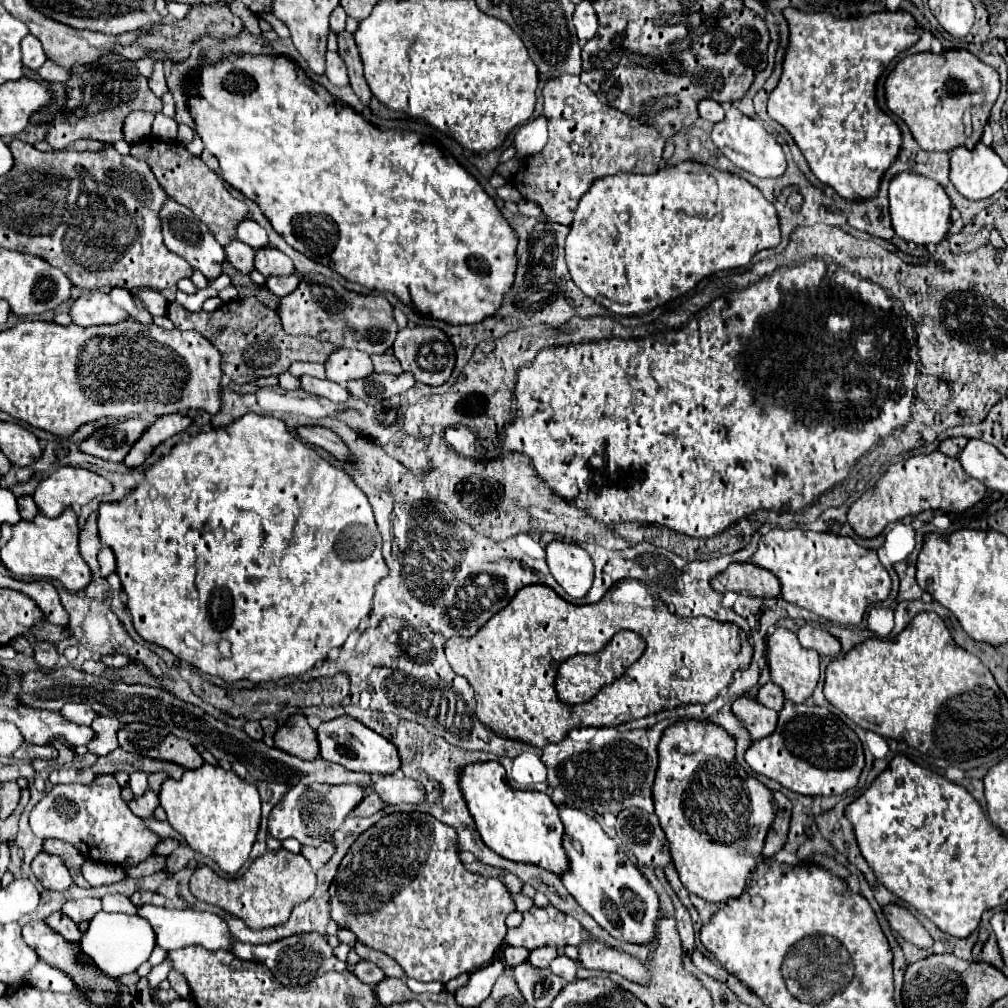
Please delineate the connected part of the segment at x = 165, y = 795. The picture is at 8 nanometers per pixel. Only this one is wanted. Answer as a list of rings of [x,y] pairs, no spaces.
[[[204,764],[202,768],[196,770],[186,770],[180,780],[166,778],[162,788],[160,788],[160,806],[166,812],[168,824],[184,838],[186,846],[190,846],[194,852],[200,852],[214,860],[222,872],[234,874],[242,868],[242,864],[248,860],[252,844],[256,840],[258,824],[260,824],[260,796],[258,788],[254,784],[244,782],[238,778],[232,770],[226,772],[220,766]]]

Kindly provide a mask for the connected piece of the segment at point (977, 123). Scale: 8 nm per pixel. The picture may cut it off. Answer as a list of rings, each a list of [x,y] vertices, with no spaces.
[[[966,50],[906,56],[886,78],[888,108],[908,124],[920,148],[936,152],[950,152],[958,146],[974,148],[980,142],[998,92],[998,72]]]

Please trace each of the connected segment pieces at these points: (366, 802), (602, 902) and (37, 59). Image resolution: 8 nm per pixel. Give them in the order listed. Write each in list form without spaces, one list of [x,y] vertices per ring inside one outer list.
[[[368,790],[368,794],[362,800],[362,804],[358,804],[358,808],[354,808],[354,814],[356,816],[372,816],[372,814],[380,812],[386,806],[388,804],[384,800],[380,800],[380,796],[374,790]]]
[[[560,808],[566,828],[564,848],[570,854],[570,876],[564,886],[570,896],[616,940],[632,944],[654,944],[656,922],[660,918],[660,898],[644,874],[618,852],[616,842],[604,834],[600,824],[576,808]]]
[[[28,34],[24,40],[22,40],[22,64],[26,68],[32,68],[32,70],[38,70],[44,62],[46,62],[46,54],[44,54],[44,48],[40,44],[40,40],[32,34]]]

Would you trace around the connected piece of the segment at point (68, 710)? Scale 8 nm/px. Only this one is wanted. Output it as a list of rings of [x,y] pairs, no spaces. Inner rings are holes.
[[[66,704],[62,708],[62,714],[68,718],[68,720],[74,720],[76,724],[86,724],[90,726],[94,718],[98,718],[98,714],[88,706],[88,704]]]

